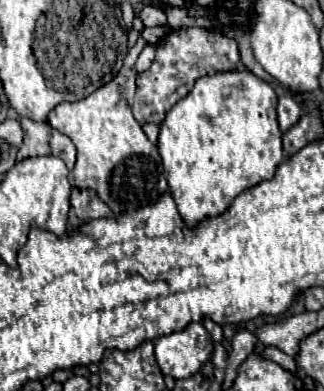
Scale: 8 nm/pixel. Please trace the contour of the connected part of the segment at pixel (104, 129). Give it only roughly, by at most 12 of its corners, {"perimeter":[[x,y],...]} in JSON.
{"perimeter":[[134,61],[50,127],[78,151],[70,185],[116,215],[168,191],[160,153],[130,111]]}

